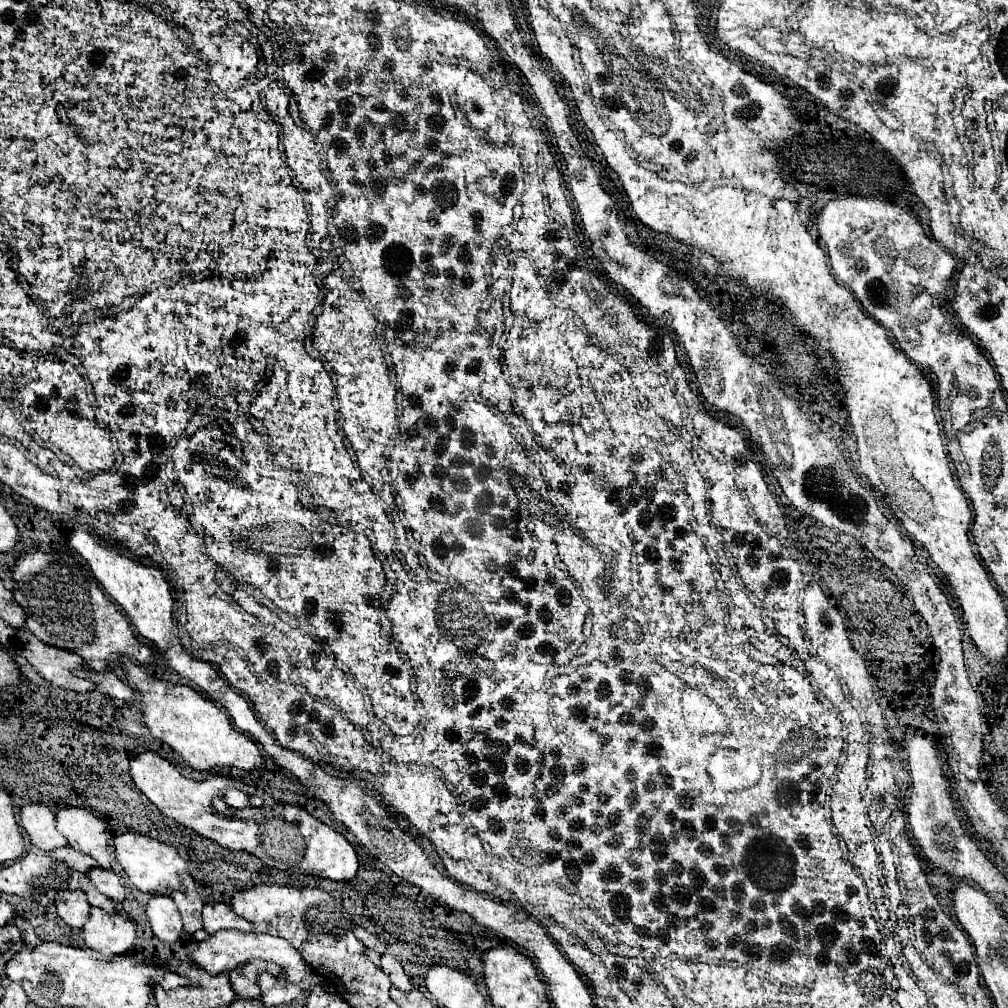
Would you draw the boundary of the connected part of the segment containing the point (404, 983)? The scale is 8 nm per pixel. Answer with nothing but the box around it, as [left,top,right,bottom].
[382,954,412,992]

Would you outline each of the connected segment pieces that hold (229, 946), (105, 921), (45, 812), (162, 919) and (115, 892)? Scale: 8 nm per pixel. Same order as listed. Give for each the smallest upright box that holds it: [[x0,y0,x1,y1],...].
[[188,930,314,982],[82,908,136,958],[20,804,68,850],[146,894,182,944],[88,868,124,902]]

